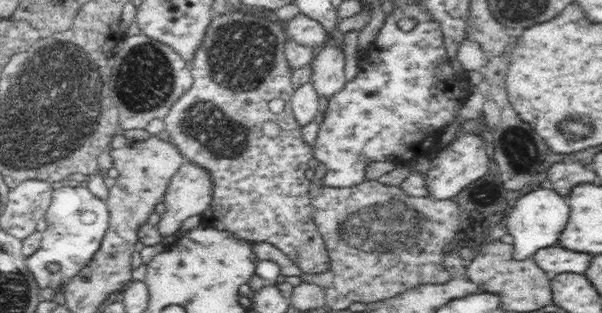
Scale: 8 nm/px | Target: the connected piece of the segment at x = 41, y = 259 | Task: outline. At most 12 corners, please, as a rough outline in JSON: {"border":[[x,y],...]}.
{"border":[[89,187],[53,190],[39,250],[26,259],[39,288],[81,270],[108,227]]}

